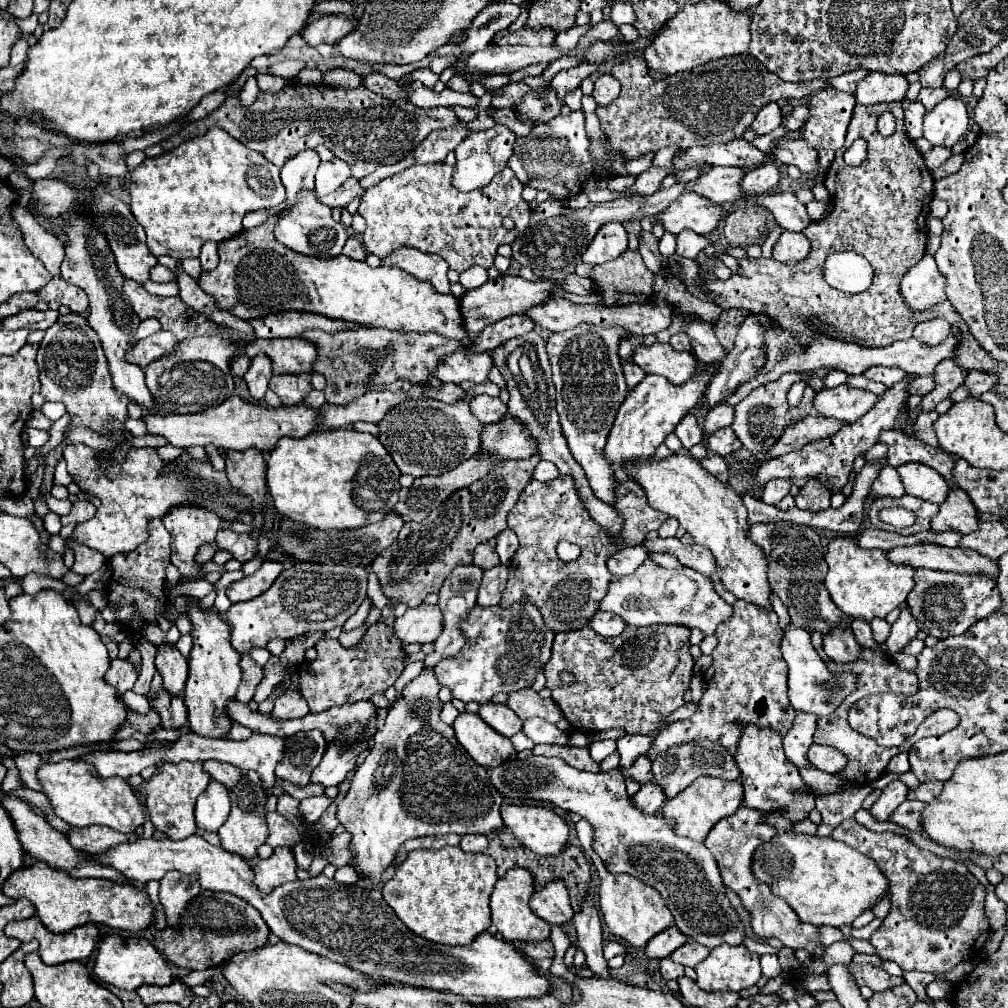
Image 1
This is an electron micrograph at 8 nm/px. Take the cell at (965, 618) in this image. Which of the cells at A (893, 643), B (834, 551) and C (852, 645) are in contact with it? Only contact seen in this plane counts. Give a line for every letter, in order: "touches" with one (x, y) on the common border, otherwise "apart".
A: touches (912, 615)
B: touches (913, 585)
C: apart

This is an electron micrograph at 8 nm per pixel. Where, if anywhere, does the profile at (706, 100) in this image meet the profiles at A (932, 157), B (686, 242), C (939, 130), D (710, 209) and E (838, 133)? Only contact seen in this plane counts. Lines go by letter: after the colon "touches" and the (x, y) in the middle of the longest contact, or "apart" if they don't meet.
A: apart
B: apart
C: apart
D: apart
E: touches (818, 90)

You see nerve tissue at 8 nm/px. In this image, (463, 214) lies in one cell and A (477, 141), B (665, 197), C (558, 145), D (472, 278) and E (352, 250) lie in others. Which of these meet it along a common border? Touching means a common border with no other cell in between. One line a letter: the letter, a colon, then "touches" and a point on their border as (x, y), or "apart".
A: touches (476, 188)
B: touches (523, 229)
C: touches (514, 175)
D: touches (474, 265)
E: touches (363, 244)

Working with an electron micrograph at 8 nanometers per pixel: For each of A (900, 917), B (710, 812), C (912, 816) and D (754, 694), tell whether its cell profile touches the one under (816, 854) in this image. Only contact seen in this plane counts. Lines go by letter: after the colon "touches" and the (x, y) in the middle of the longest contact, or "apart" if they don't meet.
A: touches (867, 856)
B: apart
C: apart
D: apart

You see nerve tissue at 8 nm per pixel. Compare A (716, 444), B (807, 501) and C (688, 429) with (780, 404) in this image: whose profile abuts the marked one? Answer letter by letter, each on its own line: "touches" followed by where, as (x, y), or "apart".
A: touches (737, 436)
B: apart
C: apart

